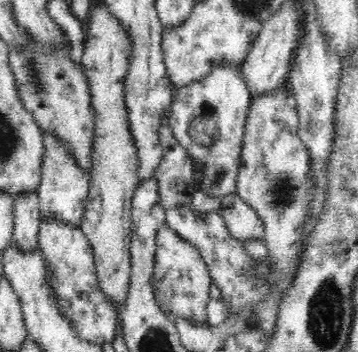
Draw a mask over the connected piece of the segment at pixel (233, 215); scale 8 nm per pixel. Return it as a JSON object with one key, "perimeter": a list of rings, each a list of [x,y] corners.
{"perimeter":[[[237,194],[226,195],[221,201],[222,206],[218,212],[236,240],[245,245],[248,238],[264,238],[264,222],[258,217],[256,210],[246,204],[246,201]]]}

